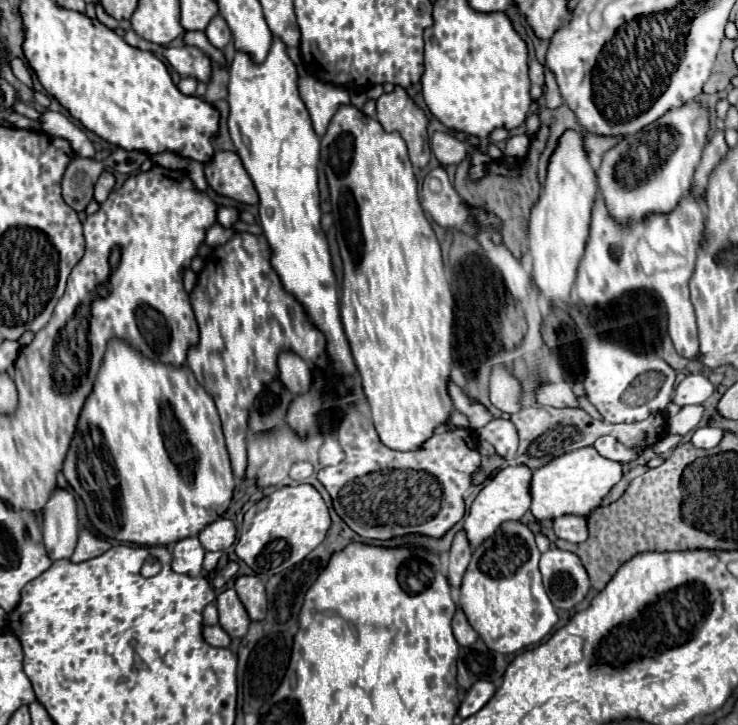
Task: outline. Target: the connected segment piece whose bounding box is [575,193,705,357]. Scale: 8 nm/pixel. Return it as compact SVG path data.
M689 193L669 213L653 213L643 221L623 225L617 223L601 197L595 199L591 231L577 268L577 293L583 305L605 305L631 289L644 287L663 299L667 313L667 333L677 353L695 357L699 353L695 311L689 299L689 279L695 269L697 249L705 233L701 201Z

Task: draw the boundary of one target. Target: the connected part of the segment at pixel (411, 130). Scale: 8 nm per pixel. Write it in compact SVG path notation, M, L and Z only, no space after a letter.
M395 85L391 93L383 93L377 99L377 119L385 131L401 133L409 147L409 159L415 165L415 169L421 169L429 163L427 145L429 119L403 87Z

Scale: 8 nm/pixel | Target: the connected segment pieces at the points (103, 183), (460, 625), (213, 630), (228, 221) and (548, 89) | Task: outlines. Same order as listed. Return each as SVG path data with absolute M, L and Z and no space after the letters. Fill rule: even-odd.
M103 171L101 177L99 177L99 181L97 181L97 185L95 185L95 201L103 203L107 199L107 195L111 193L113 185L115 185L113 173L111 171Z
M457 609L457 615L453 617L453 635L457 639L457 643L461 647L469 647L471 643L475 643L477 639L477 633L473 631L473 627L467 623L465 619L465 613L461 609Z
M205 625L203 627L203 639L211 647L229 647L229 643L231 643L229 635L225 635L225 631L221 631L219 625Z
M221 207L221 209L217 211L217 221L219 221L223 227L231 227L237 219L239 219L239 209L235 209L235 207Z
M549 69L545 71L545 101L547 101L547 107L553 107L553 109L563 103L555 75Z

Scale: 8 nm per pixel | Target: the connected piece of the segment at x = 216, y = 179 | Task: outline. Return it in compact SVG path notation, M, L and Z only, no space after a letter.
M217 151L213 159L205 163L205 177L213 191L217 191L219 195L231 197L239 203L259 203L253 181L245 171L239 155L233 151Z

